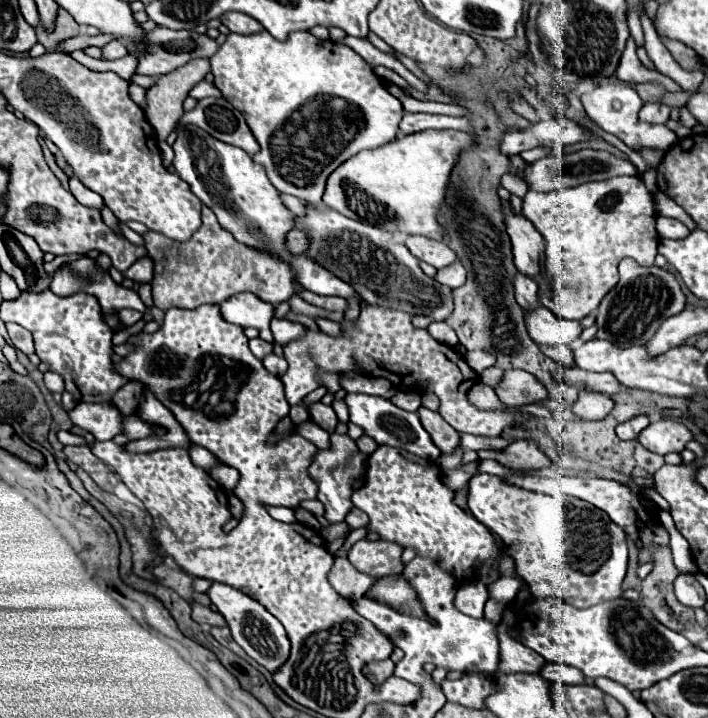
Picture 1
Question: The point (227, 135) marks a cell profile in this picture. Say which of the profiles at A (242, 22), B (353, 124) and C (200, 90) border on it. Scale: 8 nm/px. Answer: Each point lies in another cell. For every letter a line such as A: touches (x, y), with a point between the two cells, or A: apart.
A: apart
B: touches (246, 124)
C: touches (210, 96)

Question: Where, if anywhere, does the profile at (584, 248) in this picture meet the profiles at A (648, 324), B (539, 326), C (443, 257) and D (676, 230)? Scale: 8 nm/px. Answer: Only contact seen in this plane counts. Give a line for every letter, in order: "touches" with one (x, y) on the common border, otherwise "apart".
A: touches (619, 276)
B: touches (555, 314)
C: apart
D: touches (656, 227)

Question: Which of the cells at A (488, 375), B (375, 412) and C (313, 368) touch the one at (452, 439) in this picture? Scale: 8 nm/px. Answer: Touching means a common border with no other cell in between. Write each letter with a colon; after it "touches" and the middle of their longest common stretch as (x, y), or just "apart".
A: apart
B: touches (428, 433)
C: touches (447, 422)

